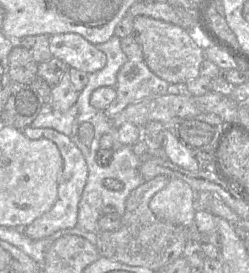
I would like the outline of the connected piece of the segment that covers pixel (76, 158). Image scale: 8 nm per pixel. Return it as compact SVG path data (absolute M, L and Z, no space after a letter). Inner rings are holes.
M29 126L23 130L24 135L31 140L48 139L56 144L63 159L62 172L58 181L58 194L54 205L49 211L23 229L32 240L40 240L51 234L77 226L78 206L88 178L88 167L80 149L64 134L51 128L34 128Z

